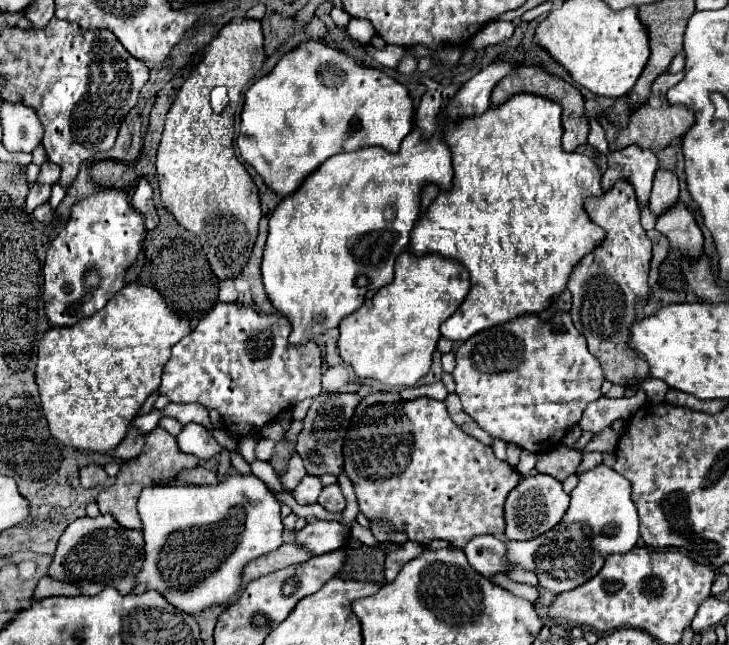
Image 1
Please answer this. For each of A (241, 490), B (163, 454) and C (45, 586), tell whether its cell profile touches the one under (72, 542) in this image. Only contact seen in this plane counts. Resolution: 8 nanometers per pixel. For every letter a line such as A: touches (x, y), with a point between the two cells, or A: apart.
A: touches (142, 557)
B: touches (119, 523)
C: touches (64, 582)

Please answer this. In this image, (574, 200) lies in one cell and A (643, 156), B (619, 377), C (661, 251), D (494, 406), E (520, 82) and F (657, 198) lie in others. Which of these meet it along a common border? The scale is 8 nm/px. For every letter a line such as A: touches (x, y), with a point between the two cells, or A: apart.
A: touches (601, 184)
B: touches (597, 225)
C: apart
D: touches (500, 323)
E: touches (549, 99)
F: apart

